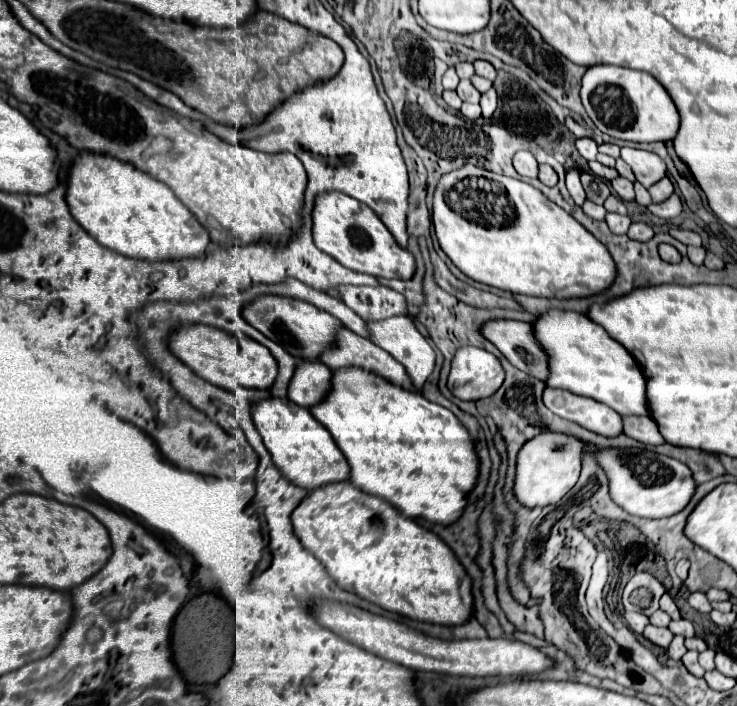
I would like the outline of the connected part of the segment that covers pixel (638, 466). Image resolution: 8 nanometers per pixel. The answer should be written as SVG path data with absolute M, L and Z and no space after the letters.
M608 448L598 454L600 466L610 480L612 500L632 516L640 518L668 518L684 510L696 492L692 470L670 456L656 454L646 448Z

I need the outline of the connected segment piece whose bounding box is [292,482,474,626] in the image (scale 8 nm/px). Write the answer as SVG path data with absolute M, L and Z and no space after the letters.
M336 482L312 490L292 512L292 524L302 546L322 562L336 586L388 612L442 626L464 624L474 612L470 576L454 552L432 530L402 516L394 506L386 504L386 500L354 488L350 482Z

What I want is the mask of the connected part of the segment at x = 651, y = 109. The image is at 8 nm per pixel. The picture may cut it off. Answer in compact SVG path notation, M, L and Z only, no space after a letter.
M590 66L582 78L580 98L586 114L596 128L612 138L630 142L668 142L674 140L680 116L672 98L654 76L620 66Z

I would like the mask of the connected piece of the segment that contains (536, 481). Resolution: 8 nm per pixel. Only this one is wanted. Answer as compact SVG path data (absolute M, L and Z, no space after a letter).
M542 432L532 438L528 444L522 446L518 456L518 470L516 470L516 484L514 494L518 502L528 508L534 506L548 506L562 500L562 496L576 484L580 476L580 458L582 458L584 444L572 436L564 436L558 432Z

